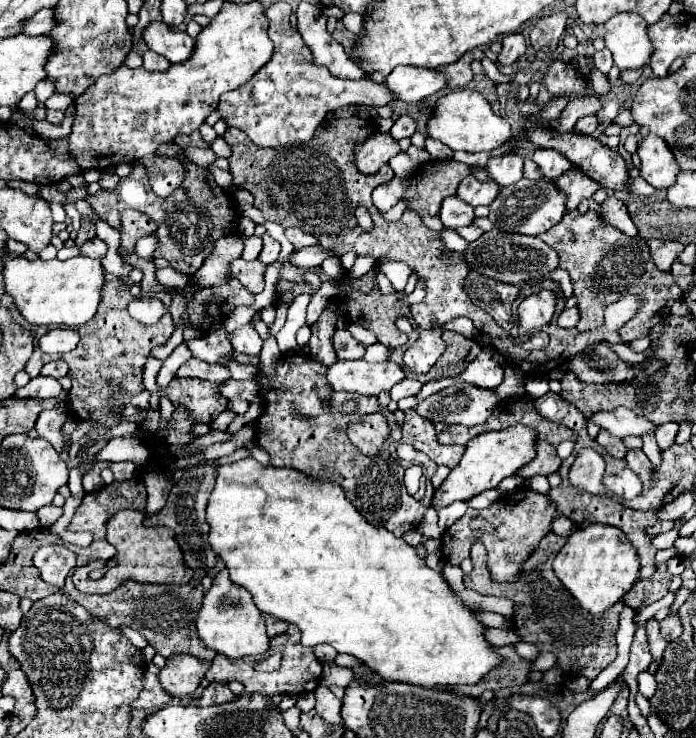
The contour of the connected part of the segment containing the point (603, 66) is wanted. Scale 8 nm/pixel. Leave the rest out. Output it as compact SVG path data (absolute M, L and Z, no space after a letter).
M602 49L602 51L596 51L596 53L594 53L594 67L596 67L598 71L602 71L604 75L608 75L608 71L612 69L612 65L614 65L614 61L612 61L608 49Z

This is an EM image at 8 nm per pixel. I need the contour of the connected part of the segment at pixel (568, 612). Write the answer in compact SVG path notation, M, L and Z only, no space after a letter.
M548 533L536 553L532 553L532 567L524 569L520 581L516 583L496 583L490 577L486 567L486 549L480 541L474 541L474 569L464 577L464 587L480 593L480 595L494 595L494 597L510 597L516 603L514 613L514 629L520 633L522 641L534 643L540 651L552 651L558 657L558 665L568 675L584 675L588 679L596 679L596 675L606 669L616 659L616 629L618 617L624 607L622 601L612 605L602 615L586 613L578 601L566 591L566 587L556 579L552 571L552 561L556 553L564 547L566 537L558 537L556 533Z

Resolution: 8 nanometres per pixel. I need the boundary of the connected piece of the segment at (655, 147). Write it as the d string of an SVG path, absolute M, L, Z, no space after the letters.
M652 133L642 137L638 143L638 157L642 177L656 189L668 189L676 181L680 169L662 137L654 137Z

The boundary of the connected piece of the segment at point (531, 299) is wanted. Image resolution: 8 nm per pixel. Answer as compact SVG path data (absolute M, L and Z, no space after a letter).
M542 289L538 293L528 295L518 305L518 326L520 336L533 330L539 330L553 317L556 309L556 293L550 289Z

